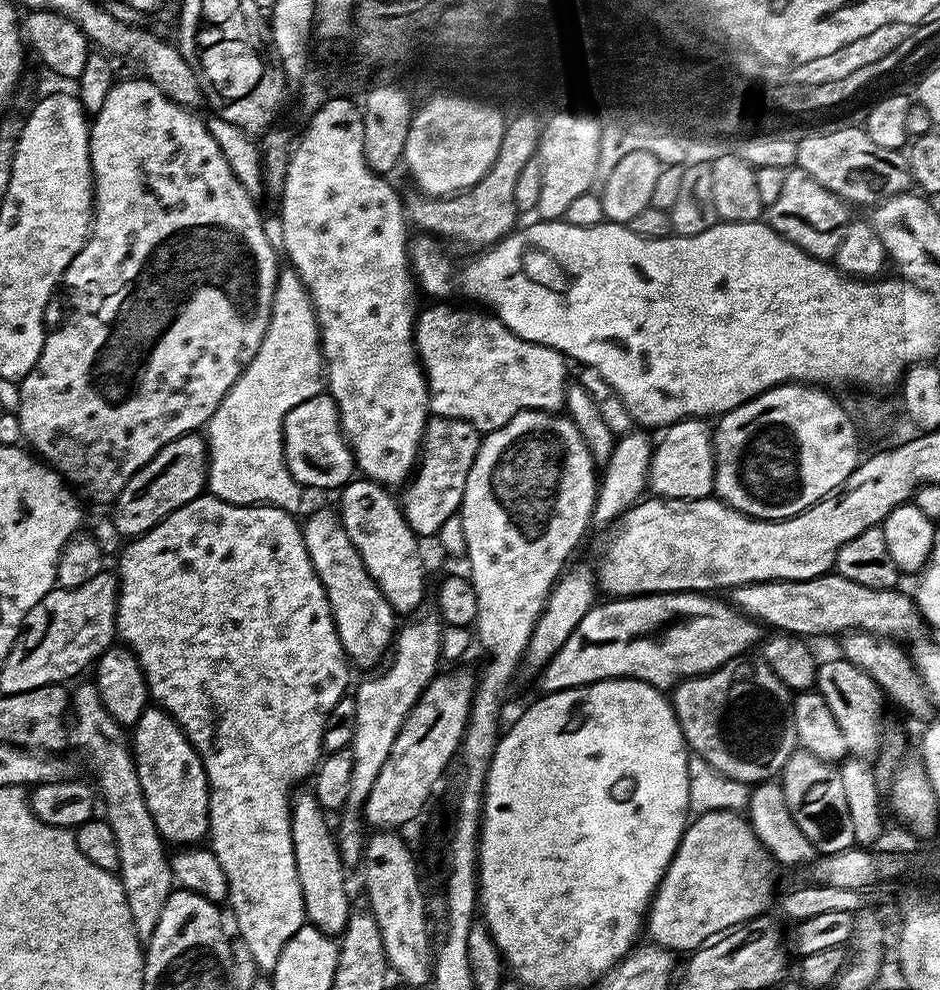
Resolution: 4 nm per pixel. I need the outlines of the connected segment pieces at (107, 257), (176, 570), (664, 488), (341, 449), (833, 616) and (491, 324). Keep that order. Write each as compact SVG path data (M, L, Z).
M137 78L137 80L117 79L113 83L110 94L106 94L106 102L102 102L102 110L98 110L98 114L91 117L88 130L88 137L90 138L90 166L92 167L93 174L92 194L94 197L94 211L92 213L92 226L88 234L88 241L84 243L80 253L70 262L70 266L64 272L62 281L63 287L66 286L72 291L72 313L69 314L68 321L57 332L49 331L45 335L42 354L38 358L38 362L30 370L30 374L26 374L18 384L18 388L20 388L20 408L17 407L15 409L15 414L20 420L22 437L26 441L26 444L28 440L29 445L27 444L27 447L39 459L43 460L49 468L55 468L68 481L69 485L75 486L81 493L84 491L86 495L93 496L96 500L115 501L116 495L122 490L122 486L126 486L126 482L130 482L130 478L134 478L134 474L138 470L142 470L142 466L146 466L146 462L150 462L150 458L154 458L154 454L158 454L158 450L162 450L162 446L174 442L174 438L184 436L188 432L203 429L207 425L208 419L214 414L214 410L218 410L222 398L226 398L230 386L234 386L234 382L238 382L238 378L246 370L246 366L252 361L254 354L258 354L258 346L262 346L262 338L266 338L266 330L270 326L270 314L274 306L276 279L280 276L282 265L276 261L276 248L272 245L272 240L268 237L267 230L264 229L264 220L260 217L259 210L256 209L257 201L242 186L242 182L238 182L238 178L234 178L234 170L230 170L230 162L226 162L226 158L222 158L222 150L218 150L218 142L214 142L207 123L203 119L199 120L195 116L196 114L195 111L182 108L170 98L166 98L166 94L162 94L162 90L158 90L158 86L154 86L150 81L143 78Z
M205 494L194 498L194 502L186 502L186 506L162 518L162 522L158 522L158 526L154 526L146 534L129 539L125 543L128 545L120 556L120 568L118 567L120 597L116 603L116 635L142 666L149 697L175 718L194 750L202 758L209 790L210 847L218 862L222 862L222 870L226 874L227 903L232 904L232 916L236 919L237 930L240 931L237 932L238 938L246 942L246 947L254 953L254 962L264 974L272 973L274 966L278 966L278 956L282 954L282 948L306 923L302 886L298 882L298 870L294 866L292 797L297 787L296 780L307 781L315 773L324 752L326 718L330 718L330 710L334 710L334 706L338 706L338 702L349 691L350 661L344 655L344 647L338 638L326 590L310 562L301 521L296 519L293 513L269 504L231 504L217 496Z
M704 418L680 420L663 429L661 440L655 441L648 471L648 488L661 500L701 500L712 496L714 489L713 429Z
M321 390L314 398L298 402L284 419L284 464L294 482L301 489L333 488L339 490L353 479L357 471L356 459L344 438L338 406L327 391Z
M835 574L809 580L771 580L757 584L743 584L731 589L730 603L750 620L769 624L776 632L787 632L801 638L813 638L823 632L869 632L887 636L897 642L916 642L921 639L922 617L916 601L901 590L858 586L850 578Z
M448 302L429 304L417 317L414 339L428 380L431 415L462 418L487 434L506 426L519 412L559 413L564 408L570 364L558 350L518 338L487 311L451 308Z

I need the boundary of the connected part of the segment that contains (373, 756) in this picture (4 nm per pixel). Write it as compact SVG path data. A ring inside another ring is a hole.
M417 615L408 625L397 631L396 639L390 649L386 663L375 674L368 674L364 681L354 688L356 702L356 725L351 742L354 770L350 772L350 798L343 809L344 817L338 824L336 845L345 865L359 865L364 858L366 847L366 821L362 809L366 798L370 798L370 790L374 790L374 781L382 771L382 765L390 754L390 746L394 746L394 738L398 738L398 730L402 730L402 722L414 710L422 690L438 674L442 664L440 655L440 634L442 621L439 615ZM381 671L381 672L380 672ZM380 672L380 673L379 673ZM376 675L377 676L372 676Z

